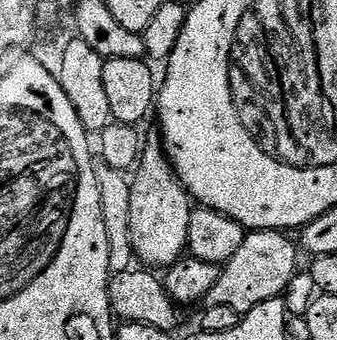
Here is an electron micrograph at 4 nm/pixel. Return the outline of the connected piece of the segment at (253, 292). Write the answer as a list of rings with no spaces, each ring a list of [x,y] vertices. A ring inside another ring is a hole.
[[[251,231],[244,234],[241,249],[233,253],[228,263],[222,264],[219,279],[209,289],[205,303],[207,307],[229,305],[229,309],[246,313],[257,309],[270,299],[278,299],[283,290],[295,279],[295,266],[300,252],[291,244],[292,236],[281,231]]]

